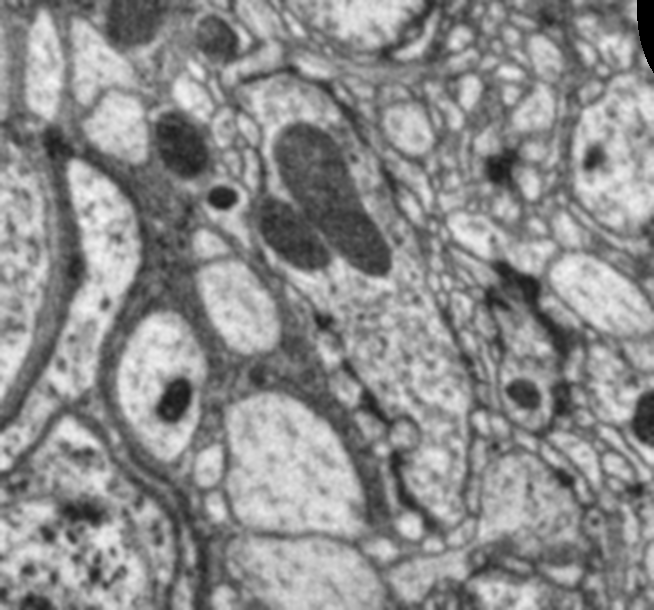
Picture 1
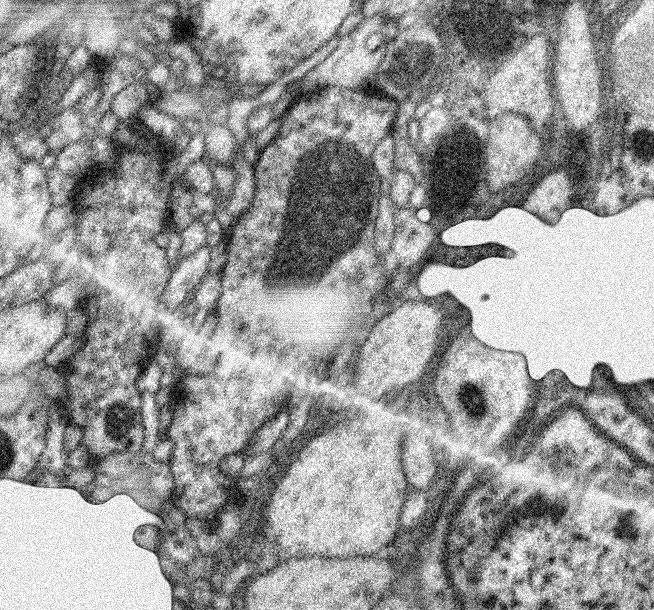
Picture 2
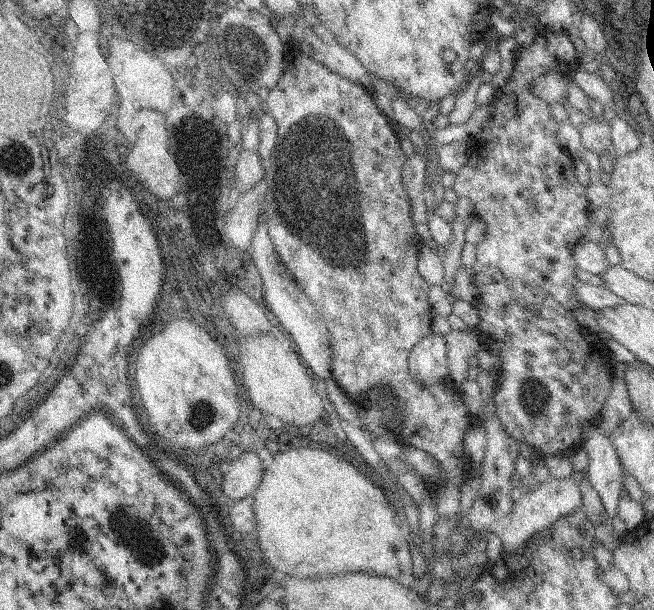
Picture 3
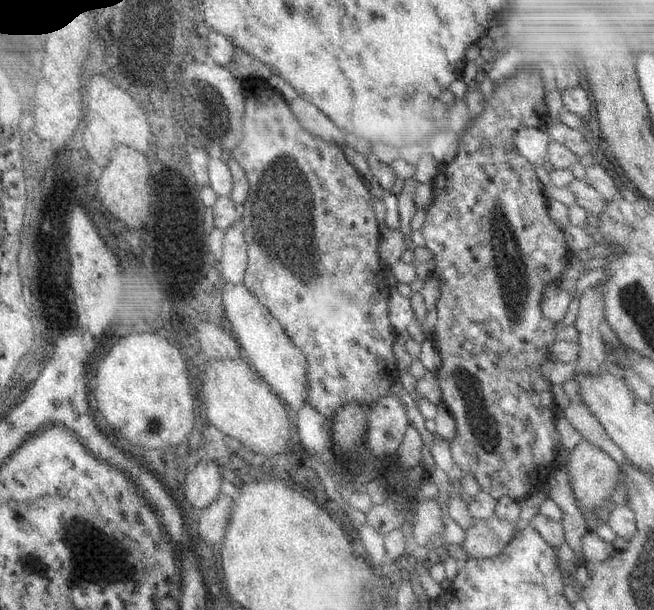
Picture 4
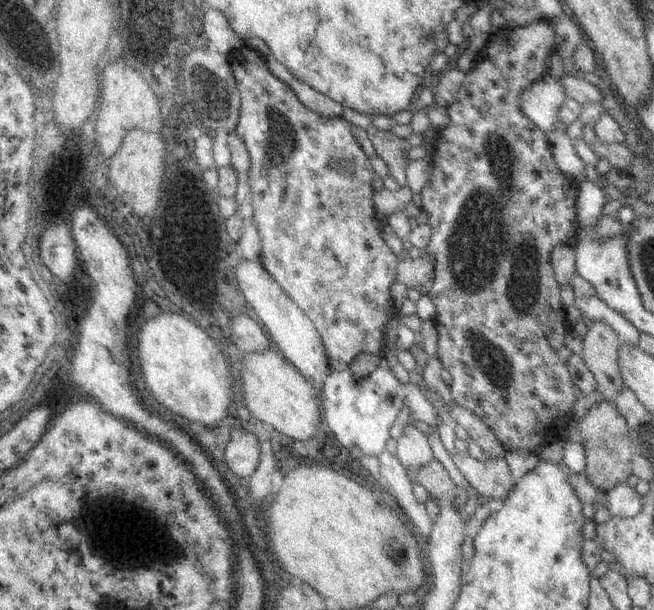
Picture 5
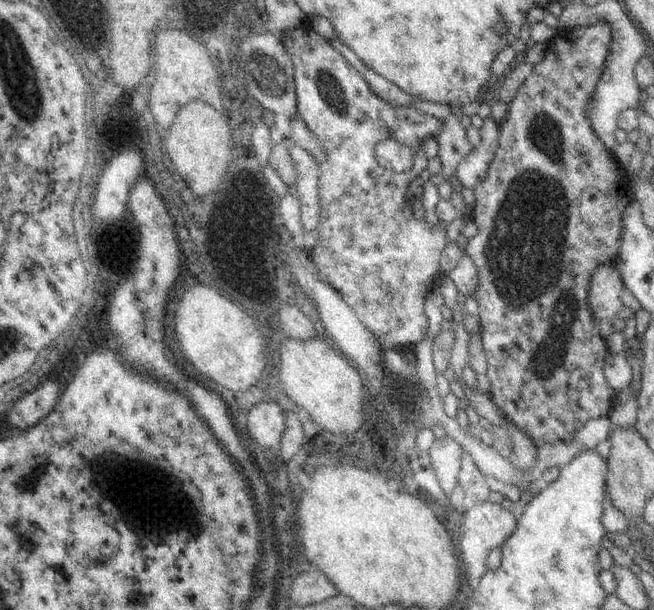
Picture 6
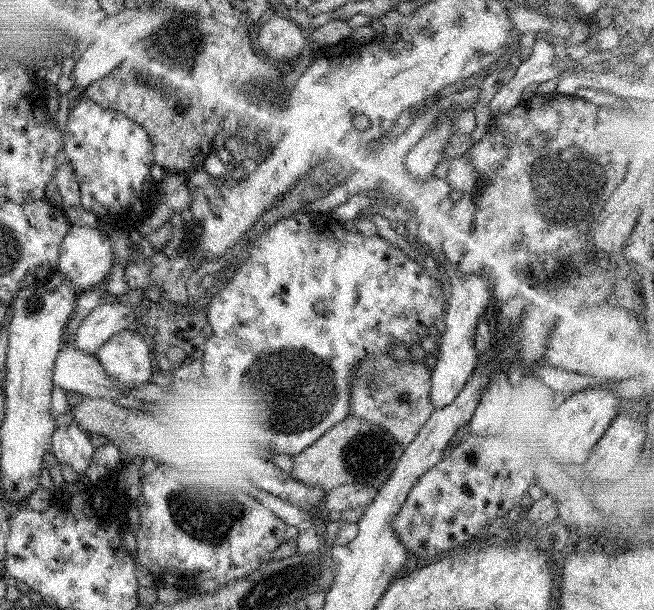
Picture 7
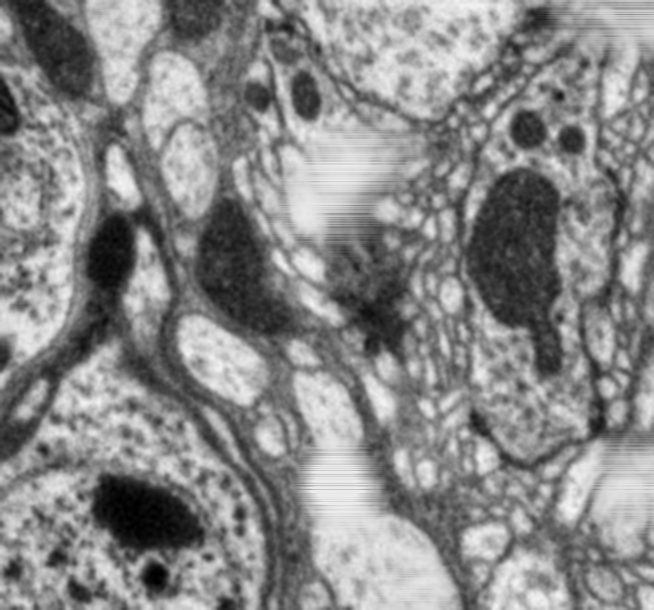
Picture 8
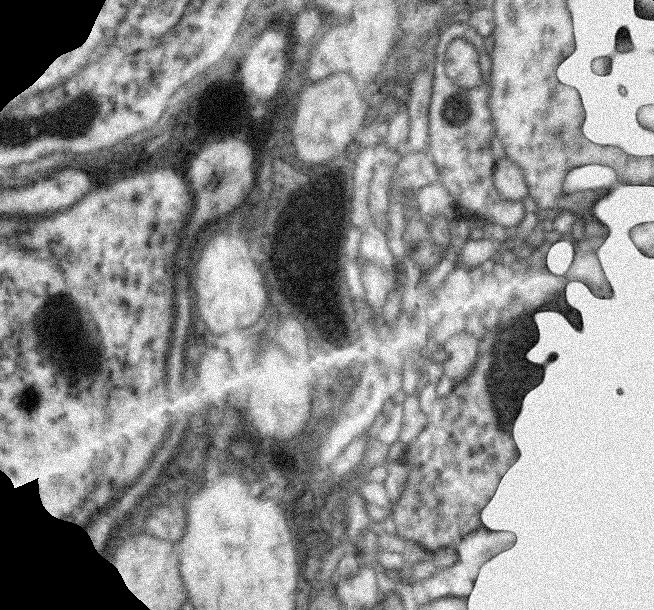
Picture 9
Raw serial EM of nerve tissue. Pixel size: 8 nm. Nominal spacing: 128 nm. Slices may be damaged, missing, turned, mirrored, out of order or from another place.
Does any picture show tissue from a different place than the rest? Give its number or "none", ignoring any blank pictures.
7

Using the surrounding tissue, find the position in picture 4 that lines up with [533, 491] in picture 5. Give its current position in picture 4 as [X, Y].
[513, 539]

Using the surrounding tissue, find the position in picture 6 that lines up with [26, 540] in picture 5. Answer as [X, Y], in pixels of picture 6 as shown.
[52, 496]

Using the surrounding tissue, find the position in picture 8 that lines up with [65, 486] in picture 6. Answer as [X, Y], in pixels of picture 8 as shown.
[55, 508]

